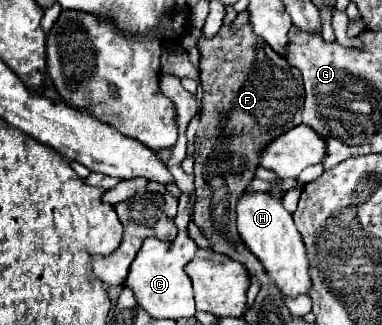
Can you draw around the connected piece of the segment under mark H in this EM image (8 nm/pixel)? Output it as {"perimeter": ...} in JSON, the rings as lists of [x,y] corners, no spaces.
{"perimeter":[[[245,192],[237,204],[237,230],[245,246],[259,258],[267,276],[271,276],[271,280],[277,284],[283,296],[295,298],[299,294],[309,294],[311,278],[305,244],[295,228],[291,214],[283,208],[281,200],[271,198],[267,192],[261,194]]]}

